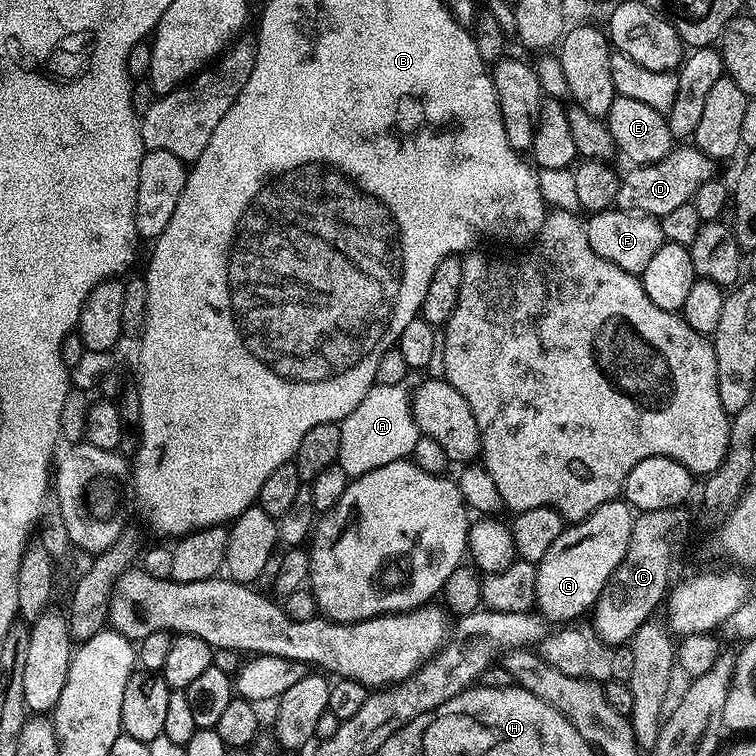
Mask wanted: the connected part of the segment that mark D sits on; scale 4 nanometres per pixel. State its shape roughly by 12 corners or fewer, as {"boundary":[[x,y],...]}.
{"boundary":[[695,146],[621,177],[615,207],[657,218],[713,179]]}

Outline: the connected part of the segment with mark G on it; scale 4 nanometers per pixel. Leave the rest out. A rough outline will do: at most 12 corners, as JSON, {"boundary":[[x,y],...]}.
{"boundary":[[617,498],[569,523],[537,567],[547,621],[591,613],[626,558]]}

